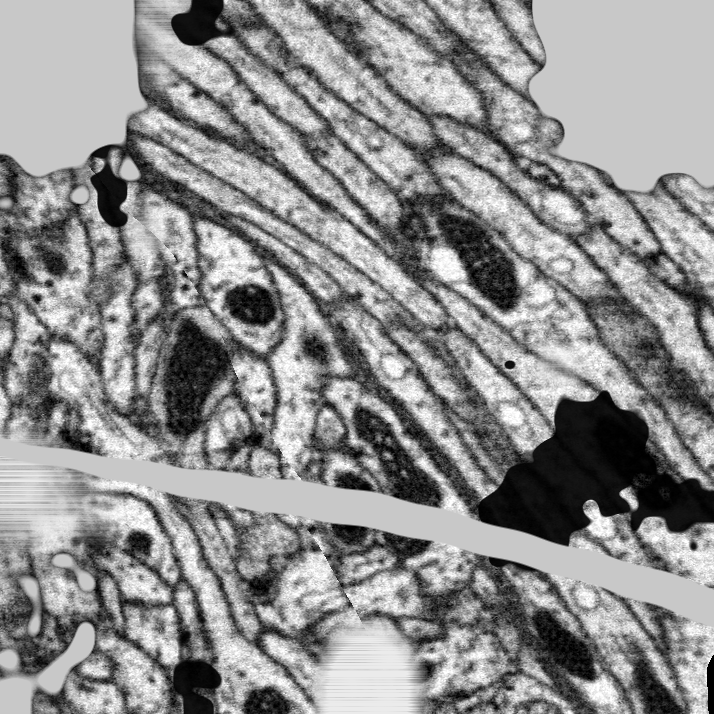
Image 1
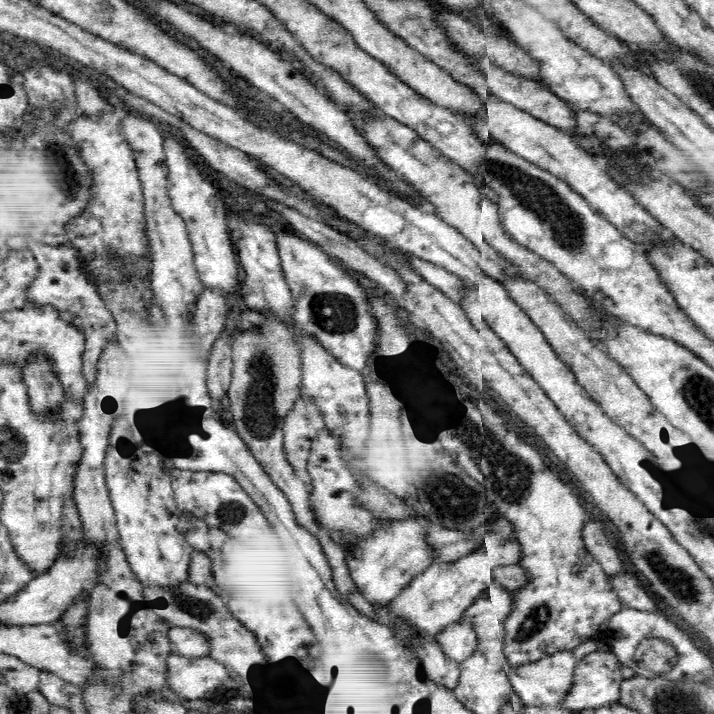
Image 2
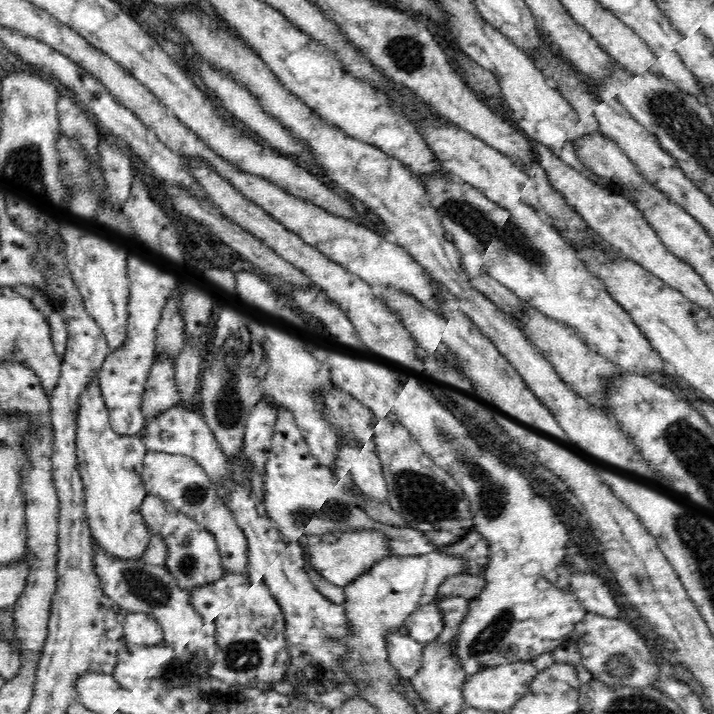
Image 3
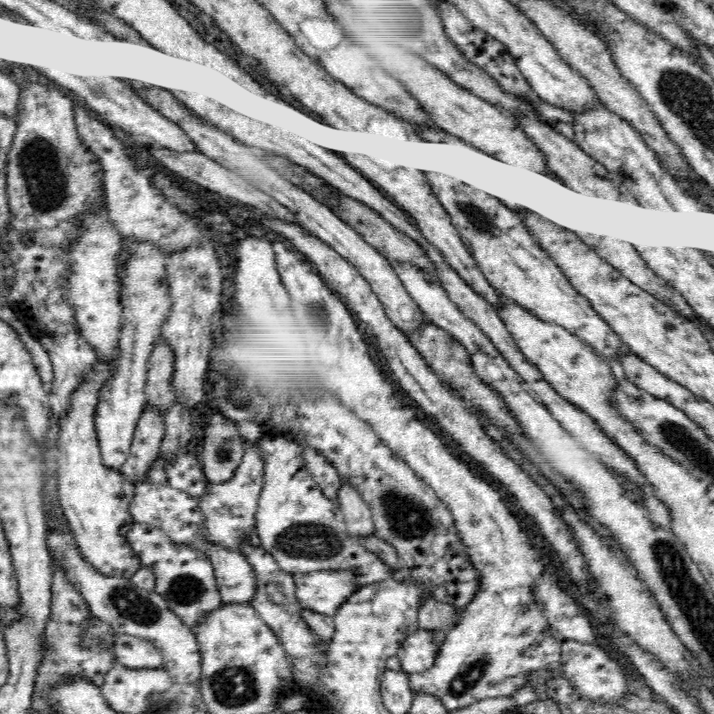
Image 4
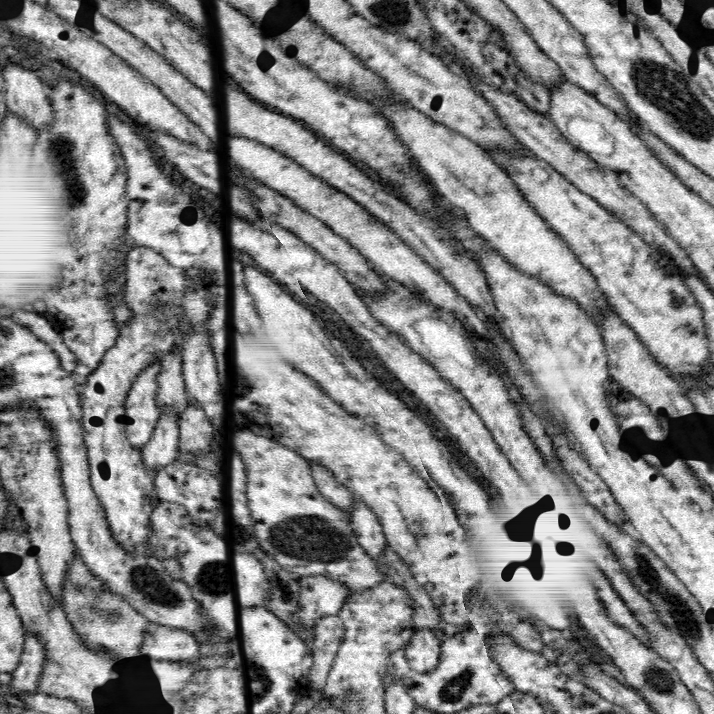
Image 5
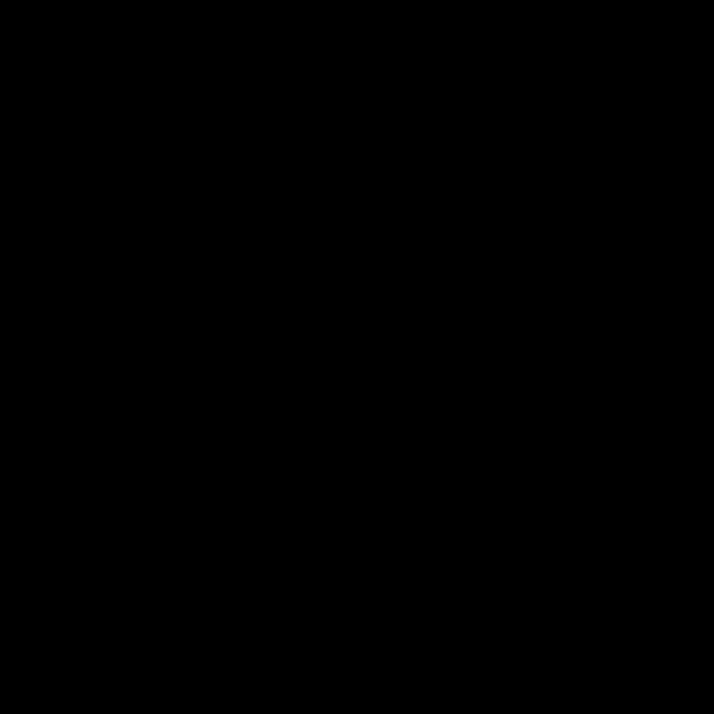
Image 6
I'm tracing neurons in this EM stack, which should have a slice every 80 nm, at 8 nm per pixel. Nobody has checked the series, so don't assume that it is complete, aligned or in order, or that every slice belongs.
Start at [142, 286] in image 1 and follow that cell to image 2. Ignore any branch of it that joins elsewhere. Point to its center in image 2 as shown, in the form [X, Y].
[213, 312]

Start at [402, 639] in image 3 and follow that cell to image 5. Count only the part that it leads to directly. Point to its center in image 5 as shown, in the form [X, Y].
[400, 705]

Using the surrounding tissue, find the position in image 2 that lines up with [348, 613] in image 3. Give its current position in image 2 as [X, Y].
[388, 636]

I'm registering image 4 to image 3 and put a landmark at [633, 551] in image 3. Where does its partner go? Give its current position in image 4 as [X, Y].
[611, 580]

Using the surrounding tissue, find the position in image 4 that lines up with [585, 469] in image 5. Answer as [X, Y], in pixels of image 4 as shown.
[615, 467]

